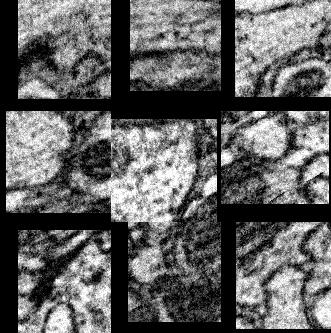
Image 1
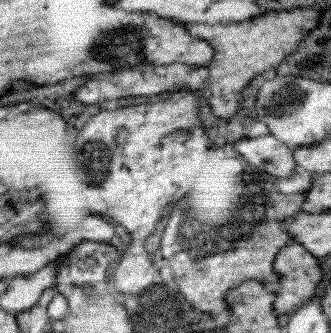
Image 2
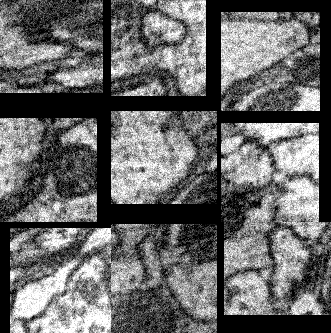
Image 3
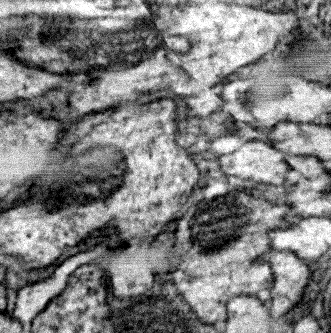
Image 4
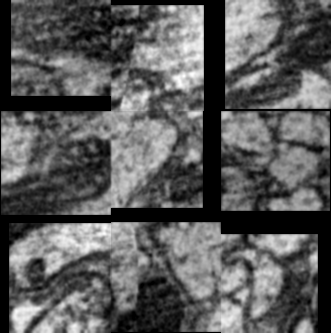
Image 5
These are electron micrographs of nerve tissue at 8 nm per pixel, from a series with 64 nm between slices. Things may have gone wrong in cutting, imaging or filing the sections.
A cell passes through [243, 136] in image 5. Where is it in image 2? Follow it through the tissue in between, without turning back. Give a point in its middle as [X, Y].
[269, 154]

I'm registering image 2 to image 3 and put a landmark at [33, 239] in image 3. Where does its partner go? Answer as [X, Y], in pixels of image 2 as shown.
[21, 227]

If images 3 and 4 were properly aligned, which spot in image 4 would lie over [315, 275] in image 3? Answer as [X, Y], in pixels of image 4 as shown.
[318, 294]

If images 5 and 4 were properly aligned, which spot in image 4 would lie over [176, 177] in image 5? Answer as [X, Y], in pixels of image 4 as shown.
[196, 216]

